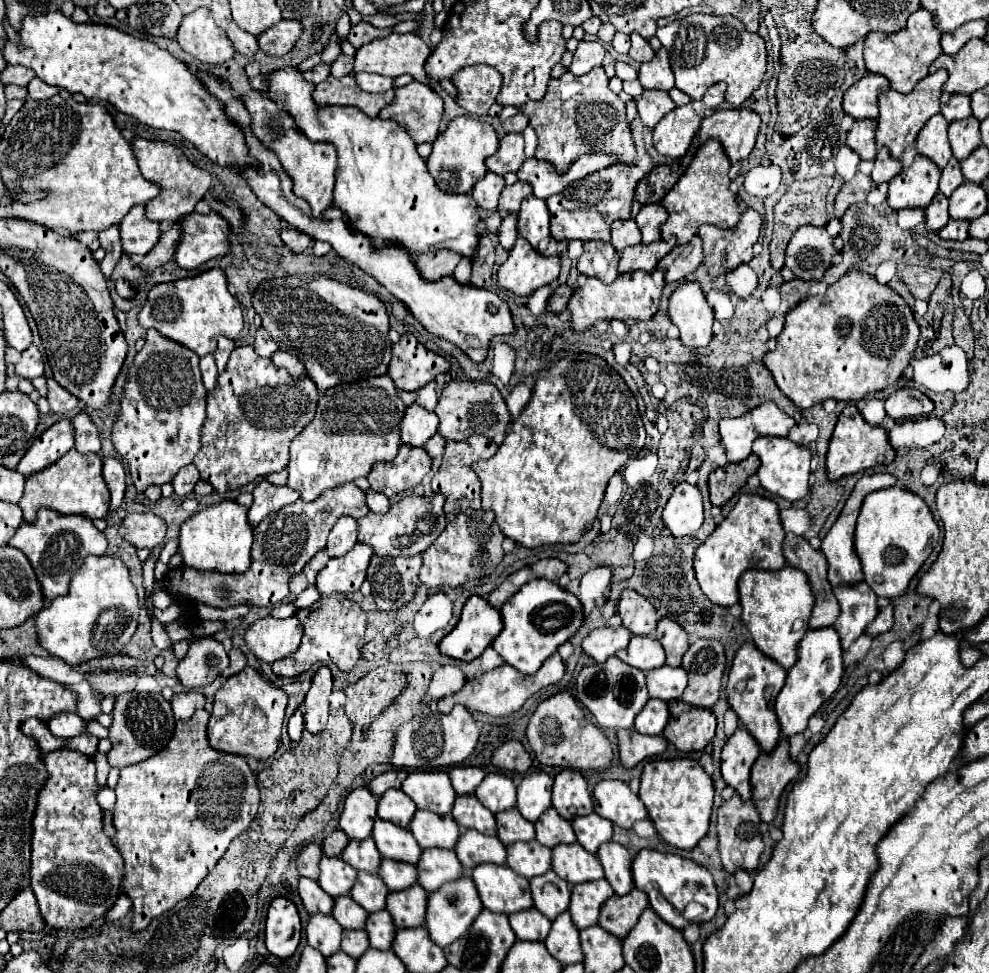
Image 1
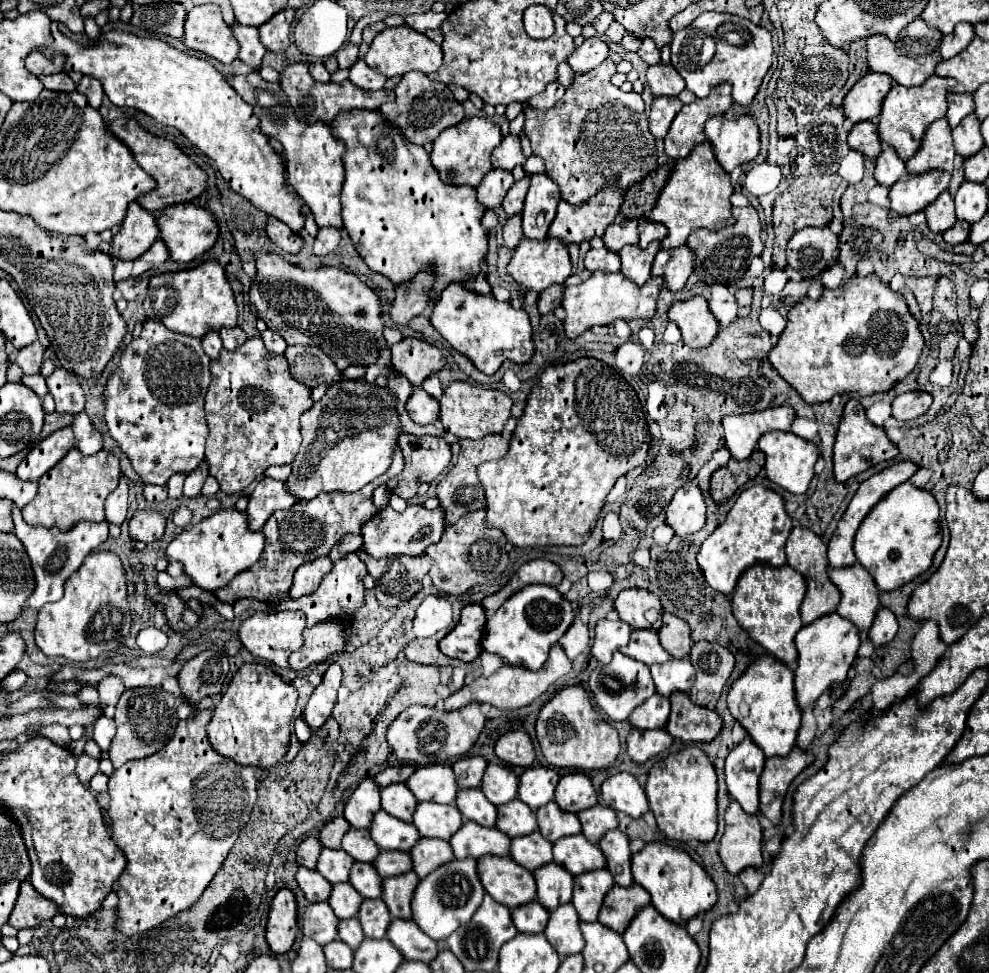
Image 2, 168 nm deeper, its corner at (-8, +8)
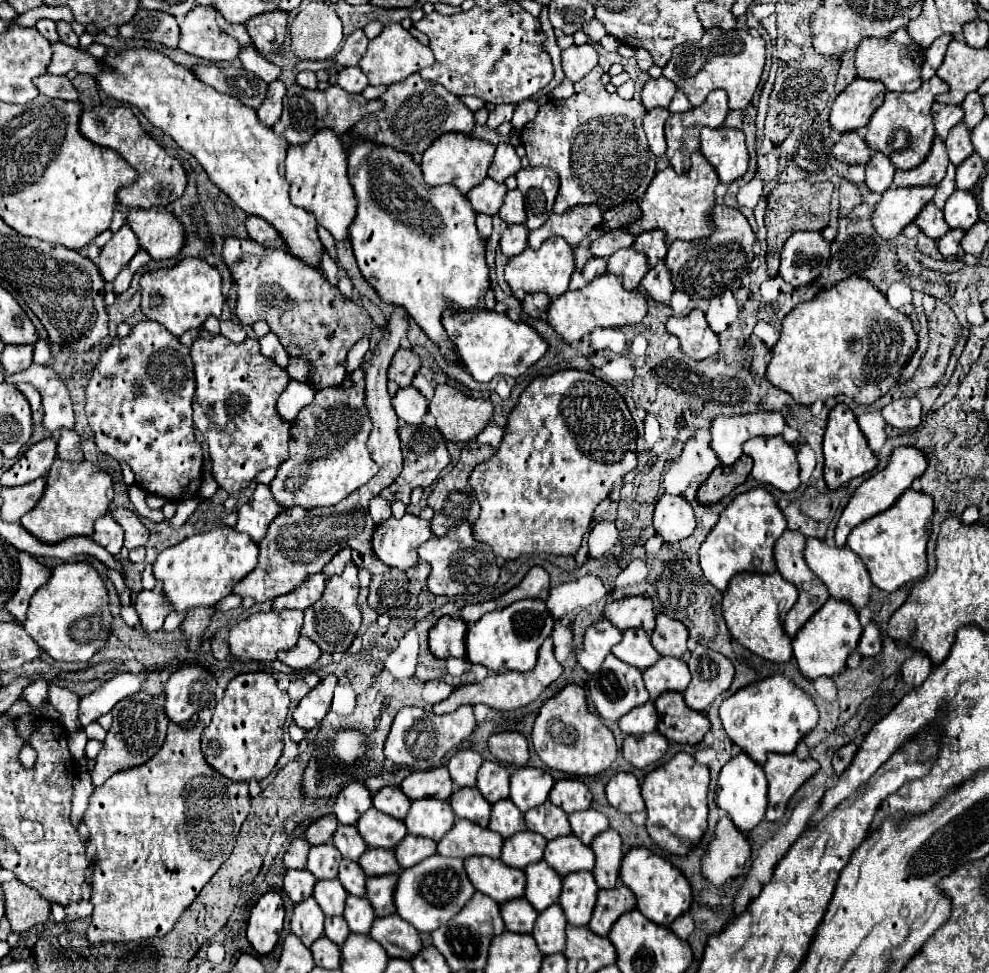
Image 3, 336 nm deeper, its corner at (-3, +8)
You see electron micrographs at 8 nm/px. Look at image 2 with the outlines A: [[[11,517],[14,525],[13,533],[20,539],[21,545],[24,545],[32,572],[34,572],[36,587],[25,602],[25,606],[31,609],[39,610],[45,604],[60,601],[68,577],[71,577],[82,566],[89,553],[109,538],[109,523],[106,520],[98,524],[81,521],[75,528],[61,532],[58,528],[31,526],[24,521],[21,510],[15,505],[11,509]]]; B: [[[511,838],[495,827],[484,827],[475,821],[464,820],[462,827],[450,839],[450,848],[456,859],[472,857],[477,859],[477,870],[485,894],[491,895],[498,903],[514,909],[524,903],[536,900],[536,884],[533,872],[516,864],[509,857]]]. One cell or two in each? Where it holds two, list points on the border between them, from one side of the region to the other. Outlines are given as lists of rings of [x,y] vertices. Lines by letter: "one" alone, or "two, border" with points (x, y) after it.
A: one
B: two, border (508, 856), (483, 854), (477, 859)

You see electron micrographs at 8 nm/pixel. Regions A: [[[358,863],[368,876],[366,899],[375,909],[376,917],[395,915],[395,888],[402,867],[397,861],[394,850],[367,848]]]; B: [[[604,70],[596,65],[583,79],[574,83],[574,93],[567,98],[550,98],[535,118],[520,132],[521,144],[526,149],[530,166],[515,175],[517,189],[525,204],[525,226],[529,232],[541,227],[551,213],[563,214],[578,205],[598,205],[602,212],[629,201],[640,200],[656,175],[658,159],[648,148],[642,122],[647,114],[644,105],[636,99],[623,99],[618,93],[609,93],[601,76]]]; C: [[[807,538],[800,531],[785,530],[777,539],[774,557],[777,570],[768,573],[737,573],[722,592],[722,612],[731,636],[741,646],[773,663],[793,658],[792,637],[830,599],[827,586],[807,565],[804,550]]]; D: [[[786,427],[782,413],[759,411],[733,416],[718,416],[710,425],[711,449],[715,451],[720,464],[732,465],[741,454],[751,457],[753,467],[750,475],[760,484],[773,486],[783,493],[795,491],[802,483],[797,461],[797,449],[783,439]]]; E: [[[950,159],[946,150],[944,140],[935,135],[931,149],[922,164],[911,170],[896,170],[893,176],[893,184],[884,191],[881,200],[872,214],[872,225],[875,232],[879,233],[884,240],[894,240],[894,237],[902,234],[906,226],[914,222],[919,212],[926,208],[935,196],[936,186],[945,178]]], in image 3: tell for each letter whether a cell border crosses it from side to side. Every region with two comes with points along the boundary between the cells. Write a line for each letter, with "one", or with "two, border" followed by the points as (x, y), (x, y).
A: two, border (397, 874), (389, 873), (368, 877)
B: two, border (530, 166), (545, 166), (550, 168), (558, 177), (559, 186), (552, 207), (553, 211)
C: two, border (777, 569), (797, 590), (796, 601), (783, 618), (784, 630), (791, 637)
D: two, border (781, 435), (751, 437), (742, 445), (743, 453)
E: two, border (893, 184), (908, 187), (915, 185), (935, 186)

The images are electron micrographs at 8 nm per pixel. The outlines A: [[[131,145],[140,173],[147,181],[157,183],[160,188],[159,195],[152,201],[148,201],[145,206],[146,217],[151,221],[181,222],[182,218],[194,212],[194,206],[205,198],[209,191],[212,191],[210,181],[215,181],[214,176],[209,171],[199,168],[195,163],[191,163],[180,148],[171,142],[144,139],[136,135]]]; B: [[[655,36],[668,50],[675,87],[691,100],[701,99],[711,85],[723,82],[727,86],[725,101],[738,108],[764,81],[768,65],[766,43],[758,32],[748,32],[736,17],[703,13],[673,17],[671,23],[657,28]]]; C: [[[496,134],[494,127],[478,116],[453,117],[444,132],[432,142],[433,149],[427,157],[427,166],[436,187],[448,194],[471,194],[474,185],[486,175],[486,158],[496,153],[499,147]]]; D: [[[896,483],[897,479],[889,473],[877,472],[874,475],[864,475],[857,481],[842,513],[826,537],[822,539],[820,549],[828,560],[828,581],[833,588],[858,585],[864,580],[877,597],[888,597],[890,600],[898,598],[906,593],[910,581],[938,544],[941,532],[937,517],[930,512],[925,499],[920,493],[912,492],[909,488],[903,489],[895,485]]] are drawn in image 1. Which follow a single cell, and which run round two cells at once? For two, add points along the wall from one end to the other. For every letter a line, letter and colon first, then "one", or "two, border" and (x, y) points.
A: one
B: one
C: one
D: two, border (894, 485), (872, 490), (863, 499), (857, 514), (853, 545), (861, 561), (863, 579)

